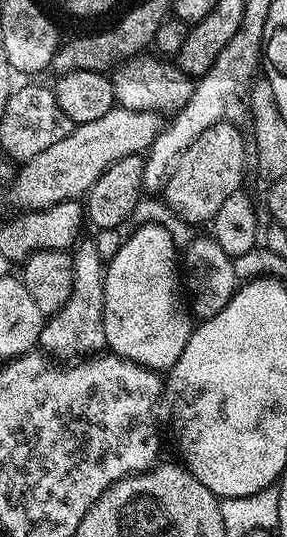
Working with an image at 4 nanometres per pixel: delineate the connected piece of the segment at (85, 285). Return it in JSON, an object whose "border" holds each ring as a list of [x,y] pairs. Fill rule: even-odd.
{"border":[[[78,241],[71,250],[73,256],[73,283],[71,296],[59,312],[48,315],[41,328],[42,351],[73,360],[78,356],[92,356],[106,349],[103,316],[105,315],[105,267],[106,259],[101,259],[101,250],[93,242]]]}

